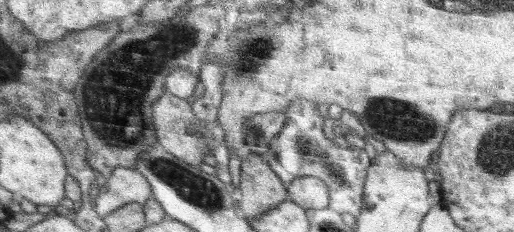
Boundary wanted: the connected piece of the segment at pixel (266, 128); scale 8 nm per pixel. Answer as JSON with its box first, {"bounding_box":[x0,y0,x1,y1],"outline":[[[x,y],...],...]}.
{"bounding_box":[243,111,286,154],"outline":[[[274,111],[253,115],[247,120],[247,125],[243,126],[245,147],[252,154],[266,153],[272,139],[280,133],[286,122],[284,114]]]}

